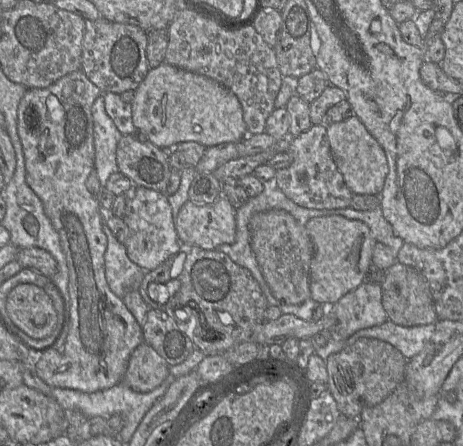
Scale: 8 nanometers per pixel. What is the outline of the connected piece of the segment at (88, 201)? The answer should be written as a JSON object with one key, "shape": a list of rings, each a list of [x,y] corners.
{"shape":[[[77,70],[66,74],[53,84],[46,88],[28,88],[17,108],[17,133],[21,142],[22,152],[24,156],[26,182],[30,188],[41,199],[46,216],[51,221],[52,226],[57,231],[60,239],[60,246],[66,258],[69,274],[69,295],[70,295],[70,324],[69,332],[63,347],[48,350],[40,355],[32,356],[34,359],[35,371],[44,382],[50,387],[63,387],[74,390],[79,390],[85,393],[105,390],[120,383],[125,375],[129,358],[137,346],[144,342],[142,327],[136,321],[135,317],[128,310],[123,300],[116,296],[106,280],[105,276],[105,260],[104,254],[107,247],[107,237],[102,229],[102,215],[100,213],[100,203],[97,195],[94,195],[86,186],[86,180],[89,174],[94,169],[94,138],[93,138],[93,118],[91,108],[94,101],[102,95],[103,92],[93,84],[85,75],[83,70]]]}

